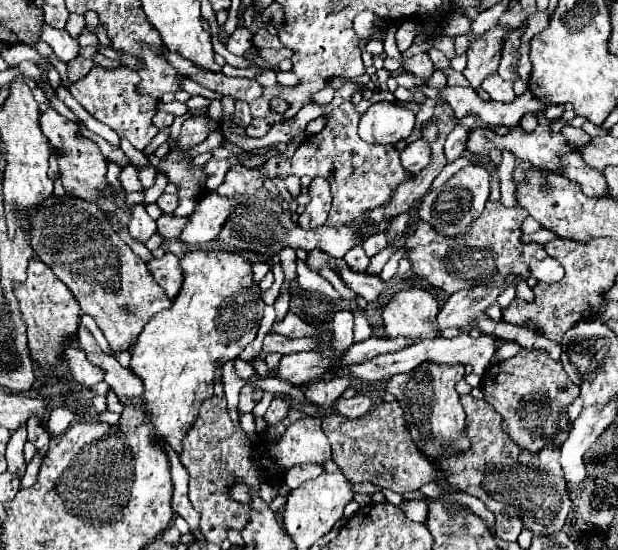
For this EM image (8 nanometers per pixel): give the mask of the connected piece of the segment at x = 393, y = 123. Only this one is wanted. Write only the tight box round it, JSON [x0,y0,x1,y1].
[358,101,415,143]

